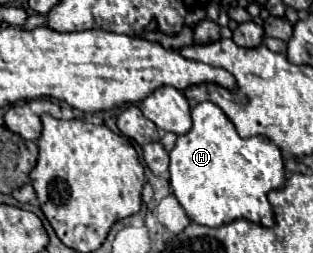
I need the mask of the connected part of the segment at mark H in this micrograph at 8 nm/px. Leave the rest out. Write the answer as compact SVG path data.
M210 101L192 107L192 129L176 139L170 151L170 187L188 217L206 227L220 227L236 219L272 227L274 215L266 193L286 181L280 149L266 137L242 139L224 111Z

